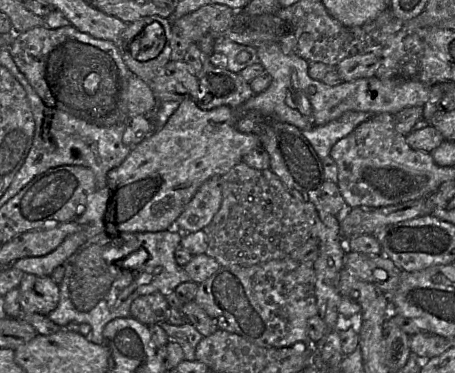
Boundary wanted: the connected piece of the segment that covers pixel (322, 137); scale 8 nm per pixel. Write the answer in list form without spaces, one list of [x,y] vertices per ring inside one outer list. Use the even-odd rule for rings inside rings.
[[[348,111],[339,119],[302,131],[321,160],[330,155],[332,146],[372,116],[370,112]]]

